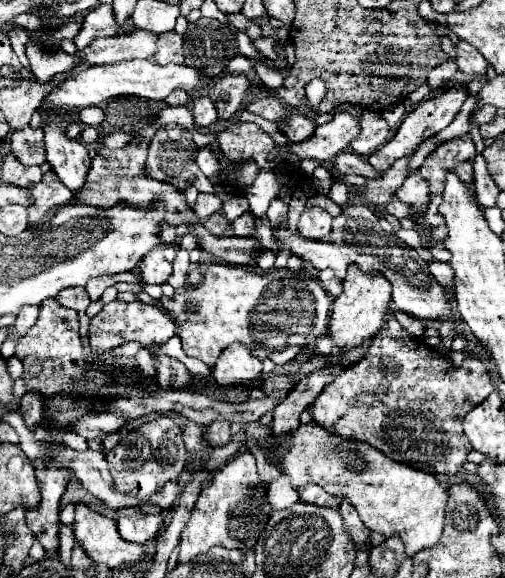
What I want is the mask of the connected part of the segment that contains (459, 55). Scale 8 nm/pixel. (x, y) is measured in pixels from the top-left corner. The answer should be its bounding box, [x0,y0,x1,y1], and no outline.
[456,40,488,76]

